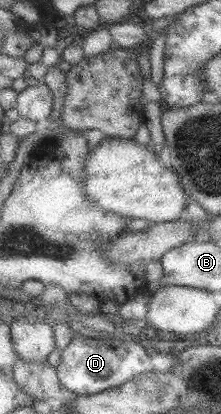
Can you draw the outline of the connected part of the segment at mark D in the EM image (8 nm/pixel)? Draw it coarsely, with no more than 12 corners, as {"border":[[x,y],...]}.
{"border":[[79,333],[56,367],[81,396],[154,371],[143,343]]}

